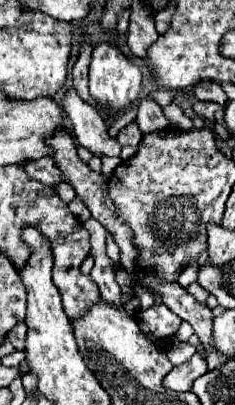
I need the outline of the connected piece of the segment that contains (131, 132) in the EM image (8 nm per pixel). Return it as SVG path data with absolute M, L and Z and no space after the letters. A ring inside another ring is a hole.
M131 123L131 125L123 127L119 131L119 135L117 135L117 141L121 145L139 145L141 139L143 139L143 133L139 131L139 125L137 123Z

